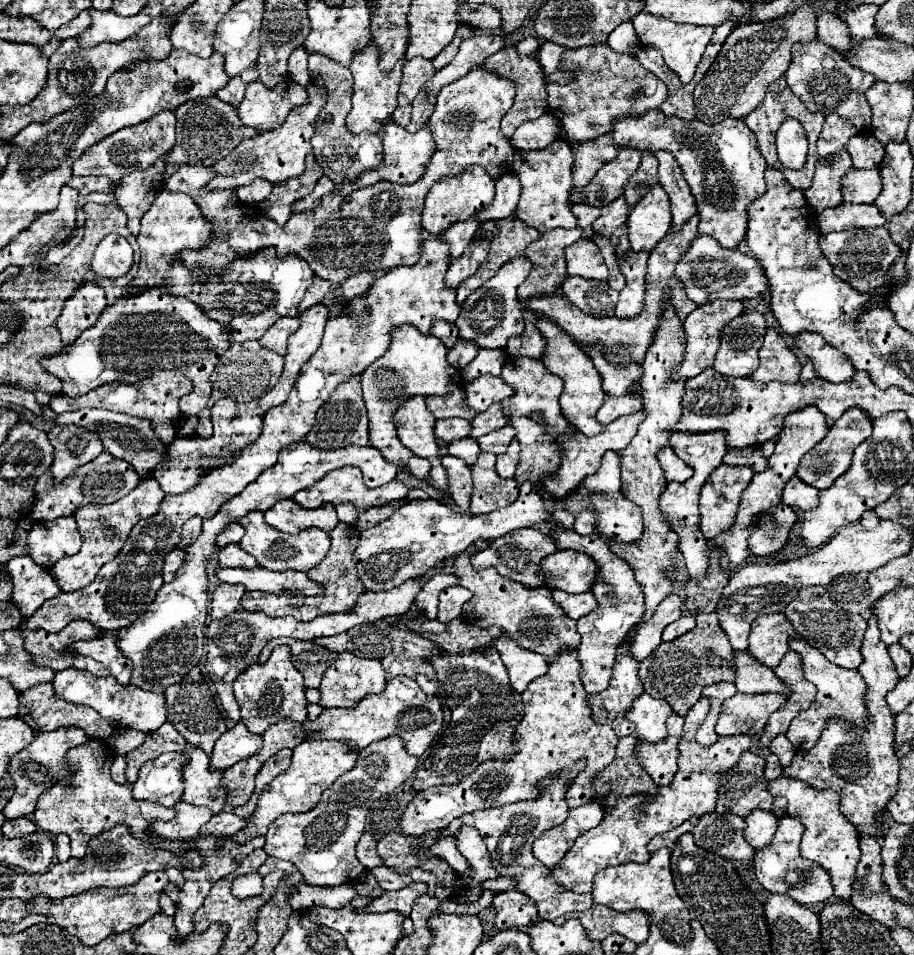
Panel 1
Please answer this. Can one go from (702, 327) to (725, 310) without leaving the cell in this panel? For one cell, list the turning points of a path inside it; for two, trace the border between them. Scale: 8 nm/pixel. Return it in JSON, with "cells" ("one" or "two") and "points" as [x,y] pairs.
{"cells":"one","points":[[713,321]]}

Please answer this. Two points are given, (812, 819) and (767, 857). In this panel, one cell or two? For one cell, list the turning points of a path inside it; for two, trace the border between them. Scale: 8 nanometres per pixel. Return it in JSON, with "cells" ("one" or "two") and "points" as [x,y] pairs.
{"cells":"two","points":[[786,814],[799,819],[805,826],[800,842],[801,855],[805,859],[818,863],[823,869],[827,870],[830,876]]}

